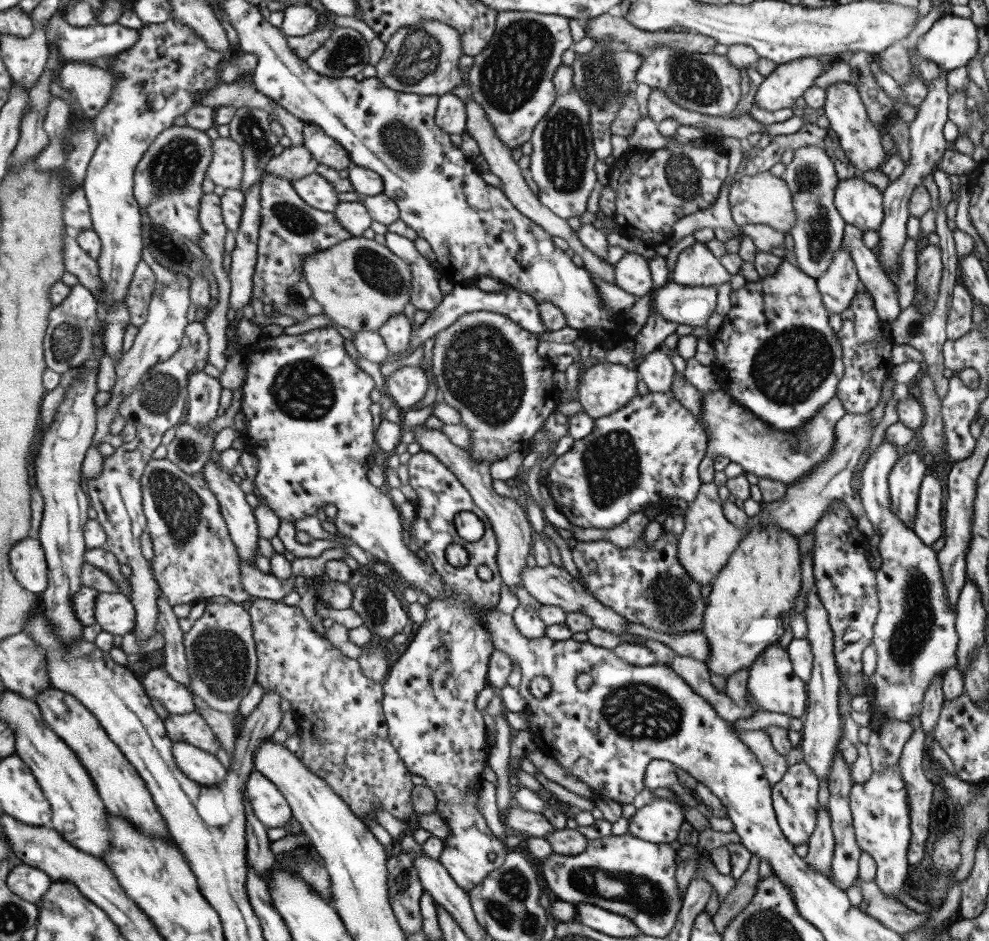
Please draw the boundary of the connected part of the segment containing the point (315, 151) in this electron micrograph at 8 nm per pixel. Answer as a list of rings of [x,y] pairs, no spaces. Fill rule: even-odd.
[[[307,123],[304,128],[304,137],[304,146],[318,164],[324,164],[336,171],[345,170],[352,165],[347,152],[317,125]]]

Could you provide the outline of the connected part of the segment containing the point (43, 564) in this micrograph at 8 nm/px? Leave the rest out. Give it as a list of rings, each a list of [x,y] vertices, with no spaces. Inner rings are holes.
[[[27,537],[19,541],[10,550],[10,563],[21,586],[34,593],[48,589],[48,557],[40,539]]]

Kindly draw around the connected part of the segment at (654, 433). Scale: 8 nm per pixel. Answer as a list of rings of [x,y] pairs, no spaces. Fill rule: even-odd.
[[[649,392],[645,396],[635,396],[631,398],[625,406],[621,406],[621,410],[617,410],[615,414],[607,414],[601,418],[595,419],[593,430],[585,438],[580,438],[572,443],[572,446],[560,456],[555,457],[550,469],[546,471],[545,486],[549,491],[549,496],[553,499],[556,509],[563,514],[569,523],[581,528],[594,528],[595,532],[607,530],[621,524],[630,512],[644,512],[645,506],[657,507],[661,512],[668,512],[671,499],[683,499],[687,503],[696,498],[701,482],[698,476],[698,464],[704,457],[706,451],[706,433],[701,424],[689,414],[689,410],[685,410],[679,402],[671,396],[671,392]]]

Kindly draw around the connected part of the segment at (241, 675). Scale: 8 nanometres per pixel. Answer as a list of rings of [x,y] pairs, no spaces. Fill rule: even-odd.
[[[213,597],[193,630],[184,636],[192,692],[215,710],[232,716],[240,712],[241,703],[256,684],[259,658],[251,617],[247,604]]]

